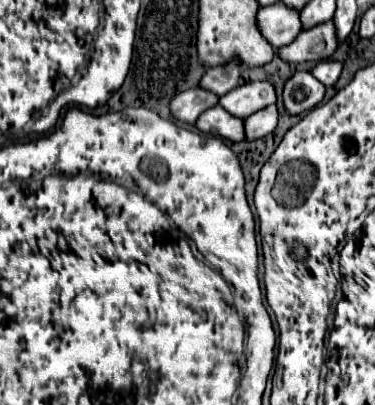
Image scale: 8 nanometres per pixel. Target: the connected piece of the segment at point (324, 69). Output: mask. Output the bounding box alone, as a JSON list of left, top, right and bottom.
[311,60,343,86]

